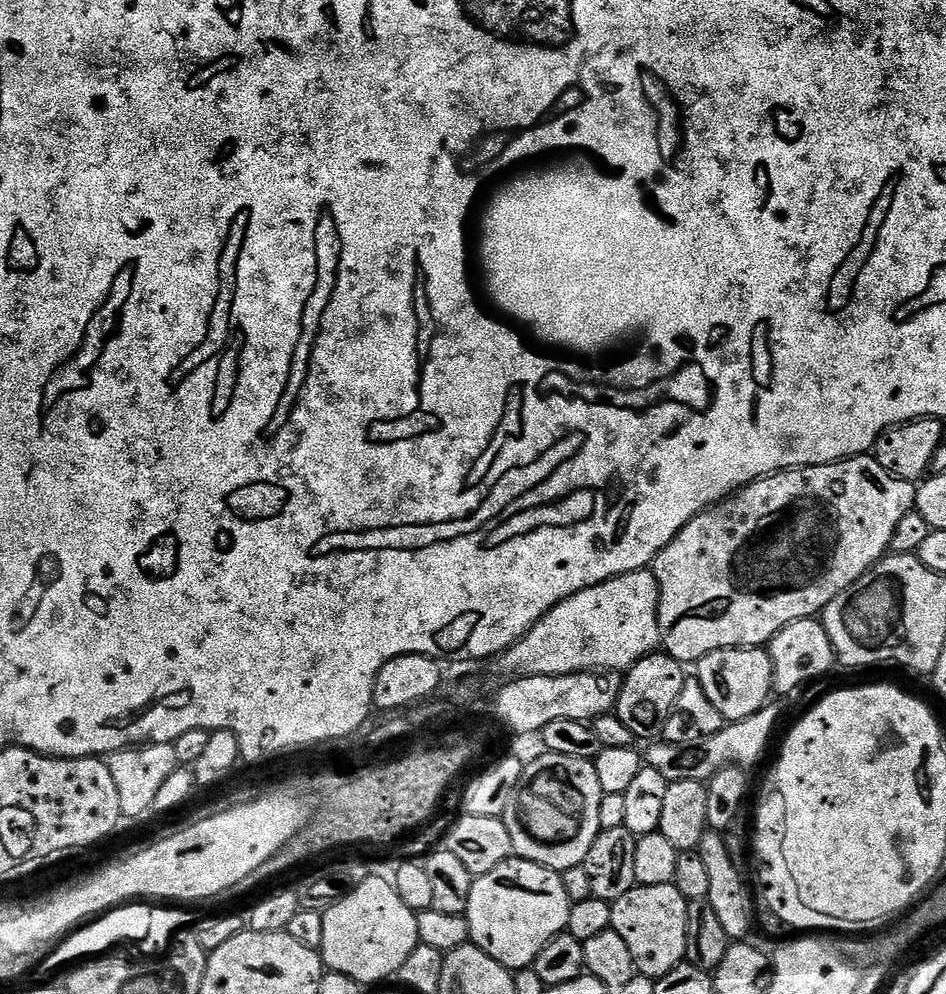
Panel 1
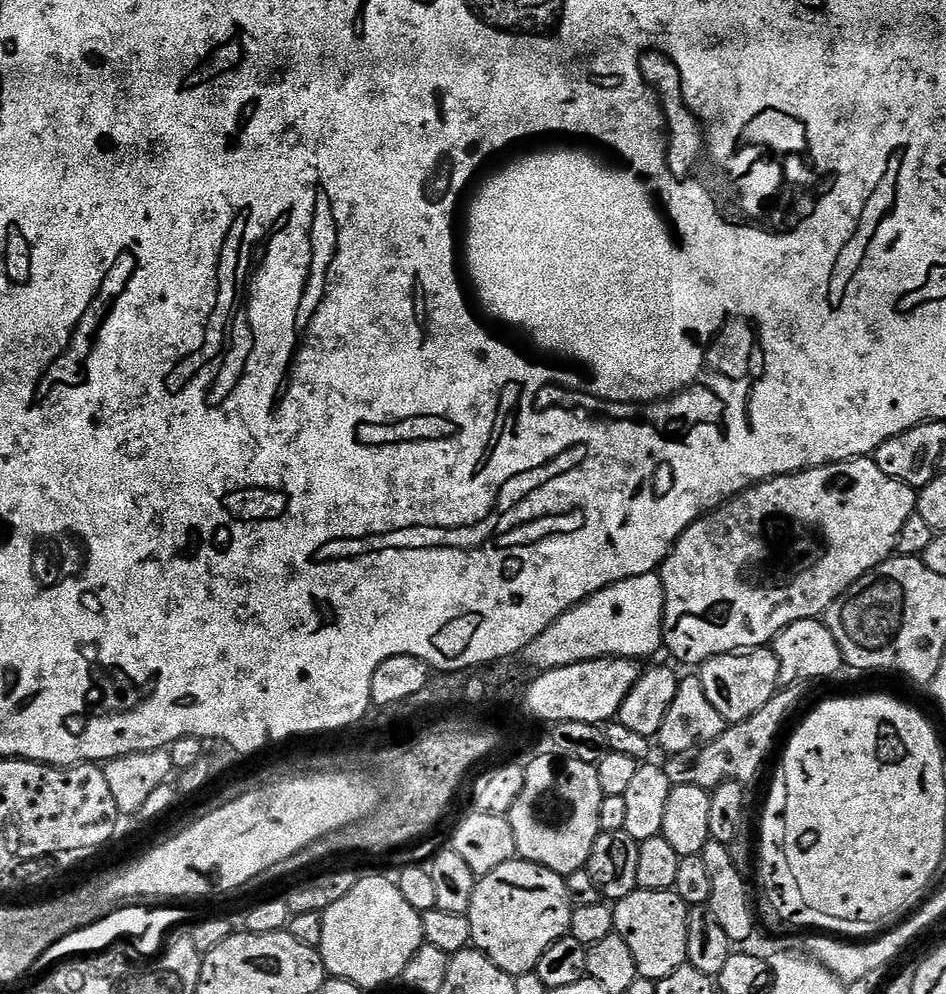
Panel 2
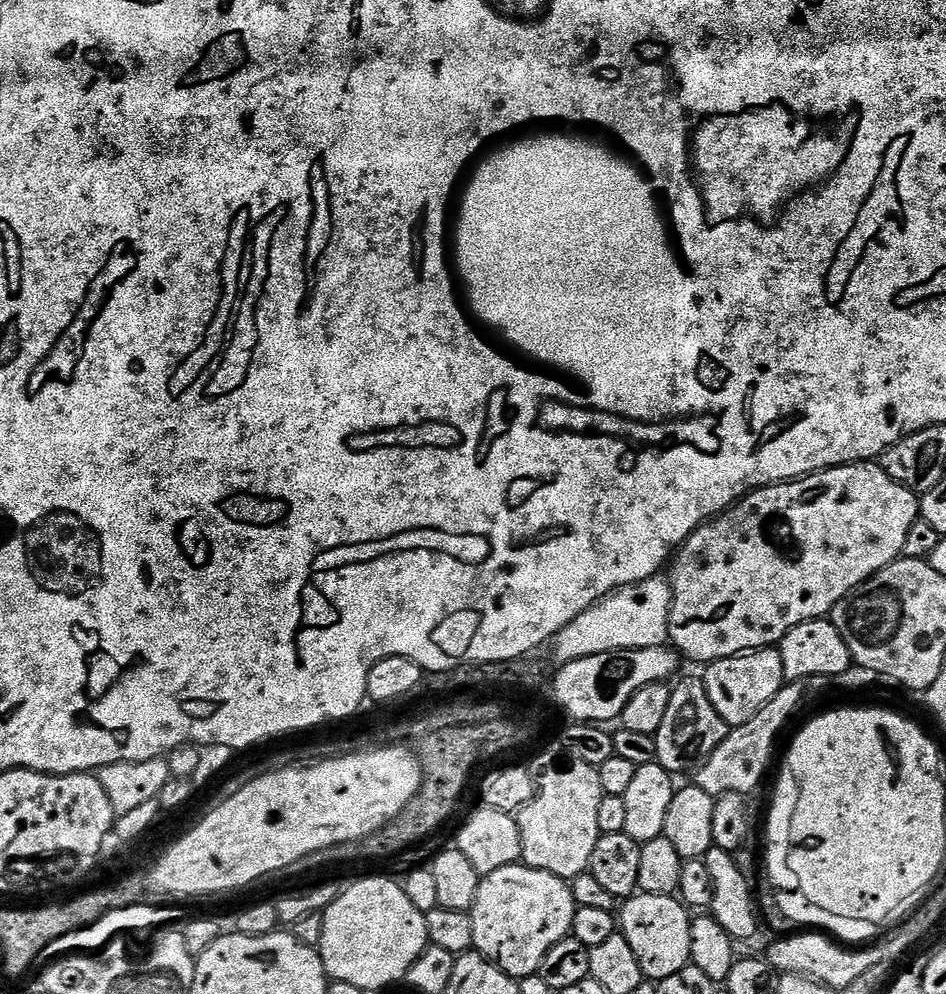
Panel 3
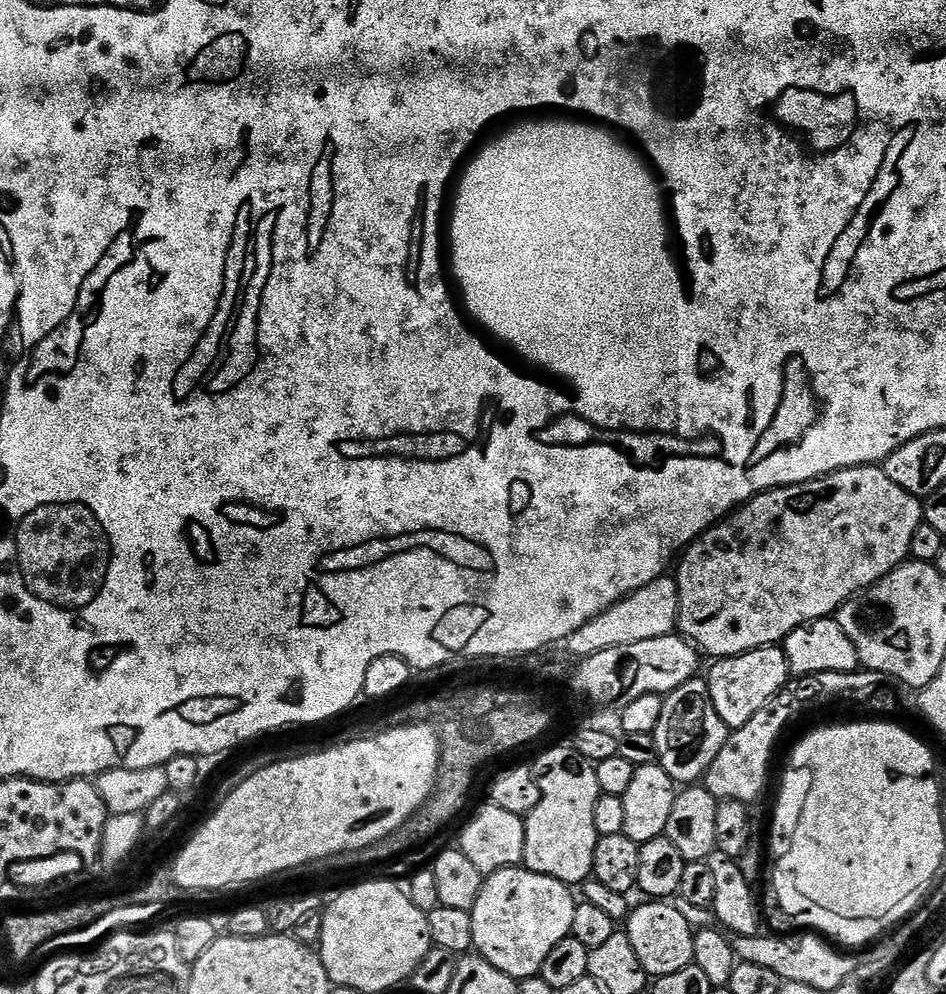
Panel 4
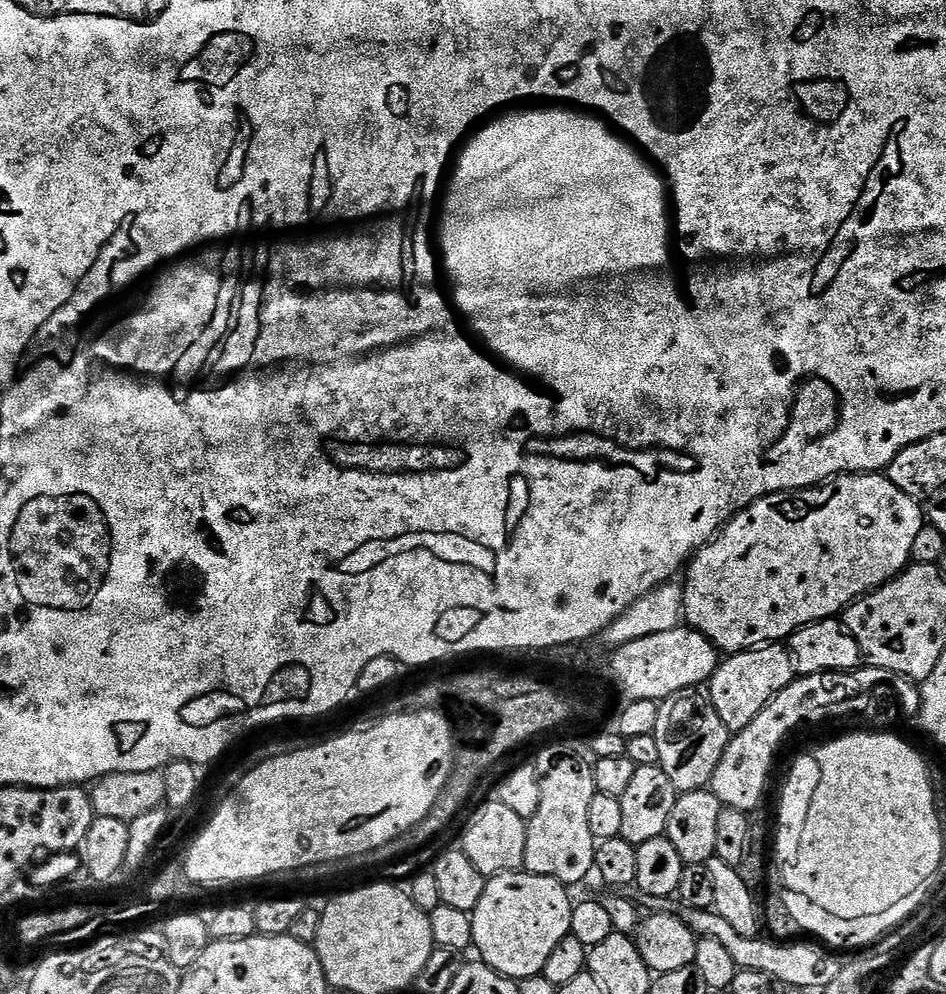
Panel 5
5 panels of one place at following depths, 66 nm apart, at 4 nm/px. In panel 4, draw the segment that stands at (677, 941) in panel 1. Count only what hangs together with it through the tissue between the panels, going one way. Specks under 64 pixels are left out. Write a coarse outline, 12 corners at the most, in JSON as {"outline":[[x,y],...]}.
{"outline":[[672,902],[631,909],[626,931],[649,978],[678,974],[696,932]]}

